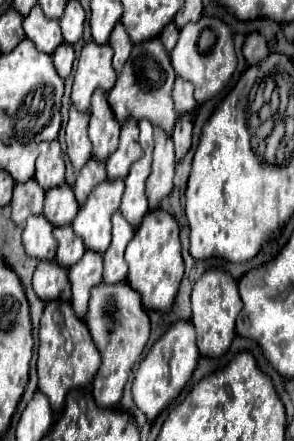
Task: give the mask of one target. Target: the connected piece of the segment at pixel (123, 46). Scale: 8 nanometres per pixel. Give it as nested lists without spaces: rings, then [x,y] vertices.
[[[122,22],[116,24],[116,28],[114,28],[114,32],[112,32],[108,44],[110,44],[112,50],[114,50],[114,70],[120,72],[122,66],[124,66],[124,62],[128,60],[128,56],[130,56],[130,52],[132,52],[132,42],[130,42],[130,38],[128,38],[128,34],[126,34]]]

